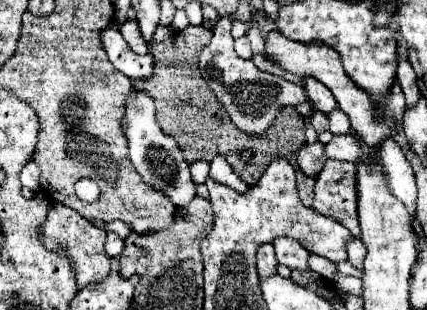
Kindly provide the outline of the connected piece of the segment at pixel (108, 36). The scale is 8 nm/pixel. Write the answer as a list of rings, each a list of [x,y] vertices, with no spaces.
[[[114,23],[102,31],[100,39],[102,39],[104,51],[108,53],[110,63],[118,71],[122,71],[126,77],[130,77],[130,79],[152,77],[152,73],[154,73],[152,55],[136,55],[134,51],[130,51],[128,43],[122,39],[122,33],[118,31],[118,27]]]

